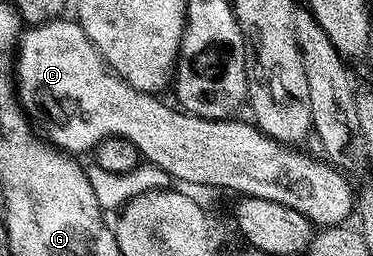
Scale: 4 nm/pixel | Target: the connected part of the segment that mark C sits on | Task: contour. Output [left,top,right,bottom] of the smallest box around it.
[16,17,355,228]

